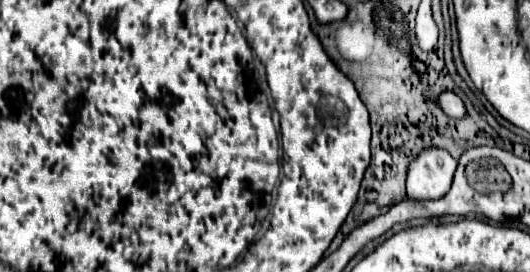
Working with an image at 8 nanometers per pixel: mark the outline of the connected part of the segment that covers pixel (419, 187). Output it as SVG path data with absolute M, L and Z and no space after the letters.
M429 148L421 152L407 174L407 196L411 200L439 200L451 188L457 162L447 150Z

